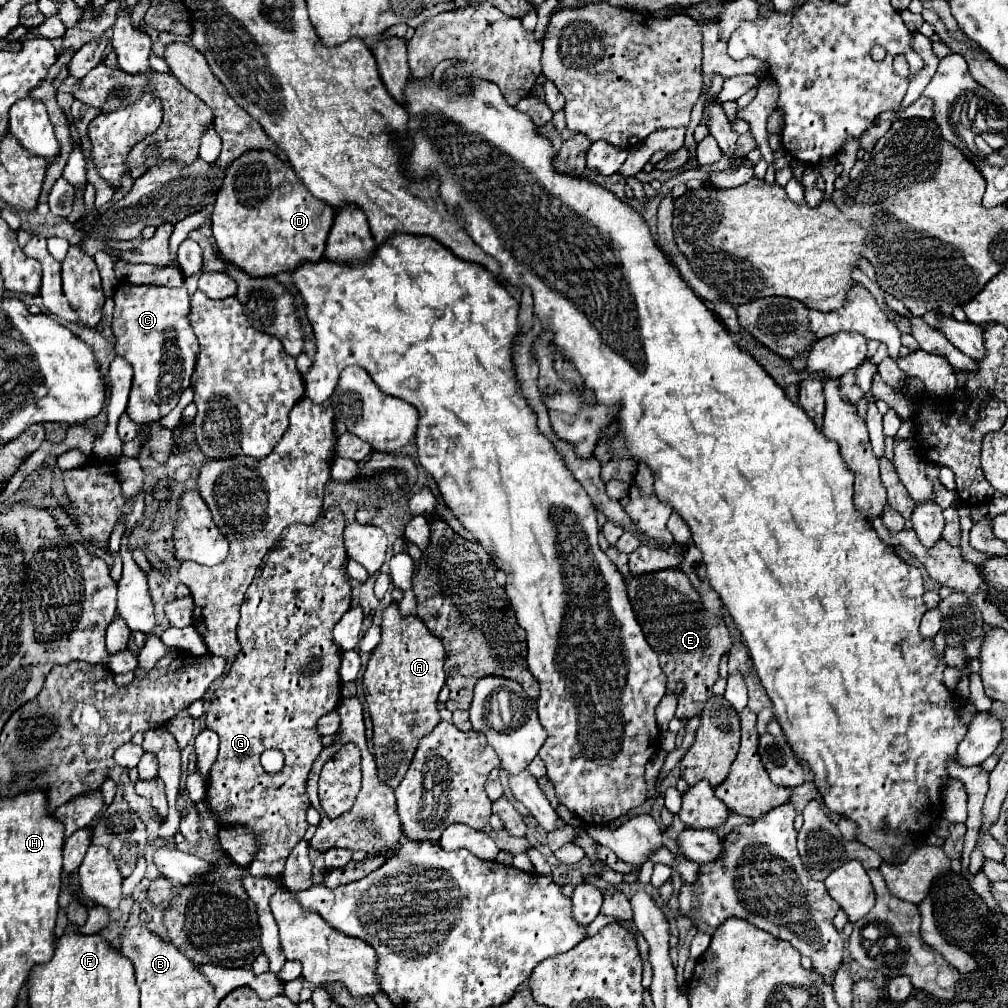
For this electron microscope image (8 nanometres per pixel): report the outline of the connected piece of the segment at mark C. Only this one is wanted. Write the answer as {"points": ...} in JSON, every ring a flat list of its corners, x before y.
{"points":[[122,284,114,294,114,302,116,306,114,306,112,330,116,336,116,352,118,356,126,358,134,368,134,384,132,384,126,414,138,426,158,422,160,418,164,418,168,412,174,410,182,392,190,386,190,376,196,364,198,344,188,324,190,296,186,292,186,286,168,288,168,286,132,286,132,284,124,286]]}

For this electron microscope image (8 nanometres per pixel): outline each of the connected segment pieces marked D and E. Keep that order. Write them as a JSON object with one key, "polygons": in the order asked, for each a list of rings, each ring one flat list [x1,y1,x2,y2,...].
{"polygons":[[[246,152,246,156,240,156,228,166,224,188,218,192,212,212,212,234,224,260,254,278,266,278,280,272,292,272,306,262,322,260,334,216,336,210,324,202,316,202,296,172,292,172,290,164,282,162,272,152]],[[680,570,634,576,628,580,628,596,648,644,660,656,660,666,668,676,668,692,678,692,676,718,690,720,700,714,706,700,712,696,720,660,732,648,728,628,722,616,710,614,704,608,698,590]]]}

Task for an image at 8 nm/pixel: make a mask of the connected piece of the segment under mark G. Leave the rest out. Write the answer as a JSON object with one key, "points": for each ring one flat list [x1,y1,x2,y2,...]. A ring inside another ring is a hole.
{"points":[[330,506,314,524,292,524,278,536,242,604,238,624,238,642,242,650,214,692,206,712,206,726,220,736,220,754,210,772,206,800,226,826,248,826,256,830,260,852,250,864,250,874,258,878,278,880,284,874,288,854,304,838,308,828,306,810,310,806,306,778,324,748,322,736,316,730,318,718,336,710,342,698,338,674,342,650,332,640,332,628,340,622,352,600,352,588,344,572,344,526,342,510],[266,748,278,748,284,754,284,768,276,774,268,774,260,764,260,754]]}

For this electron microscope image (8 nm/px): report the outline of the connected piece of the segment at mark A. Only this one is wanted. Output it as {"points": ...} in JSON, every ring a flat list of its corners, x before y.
{"points":[[390,604,382,616,382,638,374,648,368,668,364,672,366,702,374,726,374,758,378,766,378,778,396,788,424,736,428,736,438,724,440,714,436,710,438,692,442,690,444,676,444,646,438,636,432,636,422,620,402,618,398,604]]}

